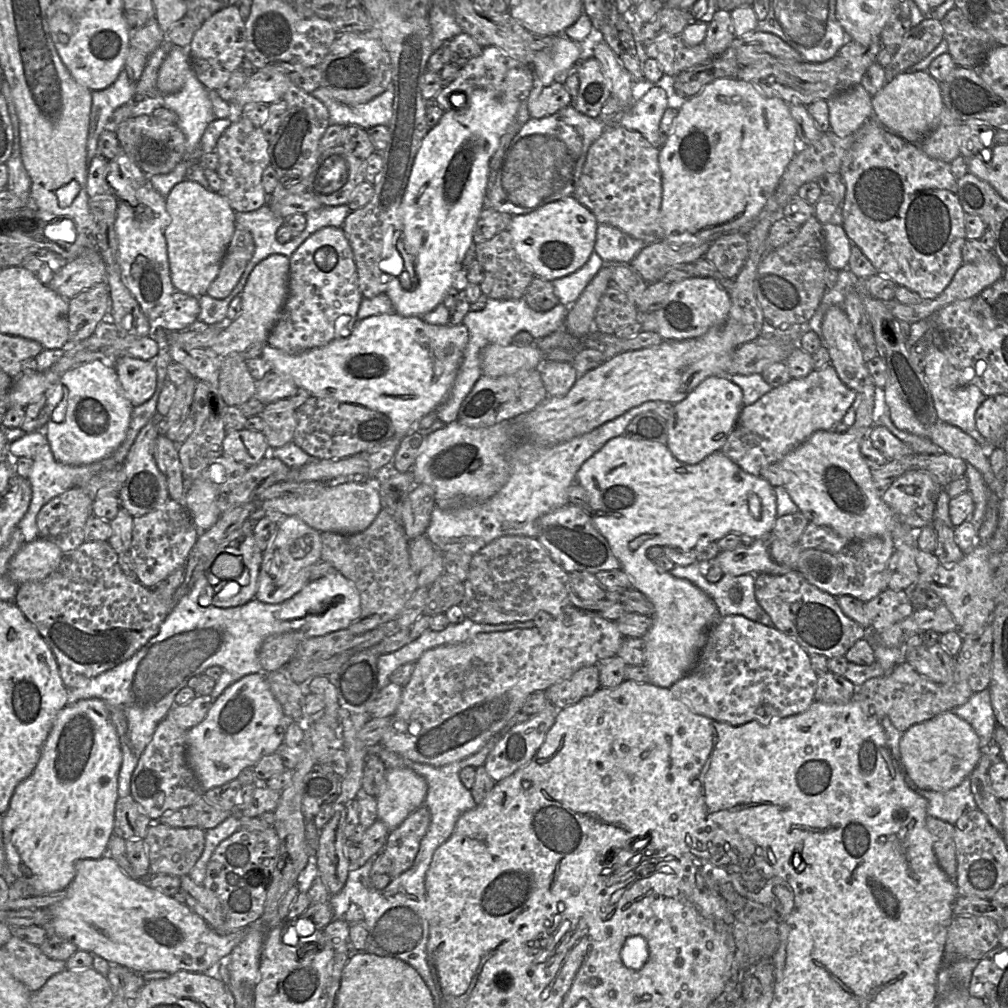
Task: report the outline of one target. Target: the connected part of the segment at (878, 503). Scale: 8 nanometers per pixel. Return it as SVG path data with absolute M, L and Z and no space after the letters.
M850 428L842 433L830 430L814 432L780 461L790 473L790 481L784 487L809 522L828 527L849 541L891 535L895 549L901 544L914 547L919 570L933 572L940 564L938 558L934 553L918 548L915 540L917 531L902 522L883 501L871 470L860 453L860 443L870 429Z

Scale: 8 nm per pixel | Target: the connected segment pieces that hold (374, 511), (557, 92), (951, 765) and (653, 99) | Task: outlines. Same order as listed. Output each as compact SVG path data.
M373 477L366 482L348 481L336 486L325 485L318 493L287 495L265 500L261 508L265 511L280 511L287 516L297 516L319 532L353 535L366 530L381 511L380 482Z
M553 82L550 86L542 87L536 99L527 102L527 105L531 118L542 119L571 105L572 101L565 85Z
M954 711L909 727L901 734L899 751L903 771L913 783L920 789L938 792L946 792L969 777L982 754L976 732Z
M654 86L639 101L632 103L618 125L641 133L653 147L660 148L660 122L667 107L665 90Z

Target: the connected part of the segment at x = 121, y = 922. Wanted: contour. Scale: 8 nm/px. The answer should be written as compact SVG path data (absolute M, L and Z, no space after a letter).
M108 852L99 859L78 860L75 868L76 875L66 889L65 898L49 906L51 920L45 928L71 941L79 950L99 955L109 963L119 963L139 974L165 971L171 975L181 970L204 973L230 954L245 935L246 928L226 935L217 933L186 904L150 888L144 880L128 877Z

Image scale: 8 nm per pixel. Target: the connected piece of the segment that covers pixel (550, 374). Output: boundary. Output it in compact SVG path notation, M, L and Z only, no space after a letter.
M544 359L540 373L549 396L566 395L576 380L578 373L572 363Z

